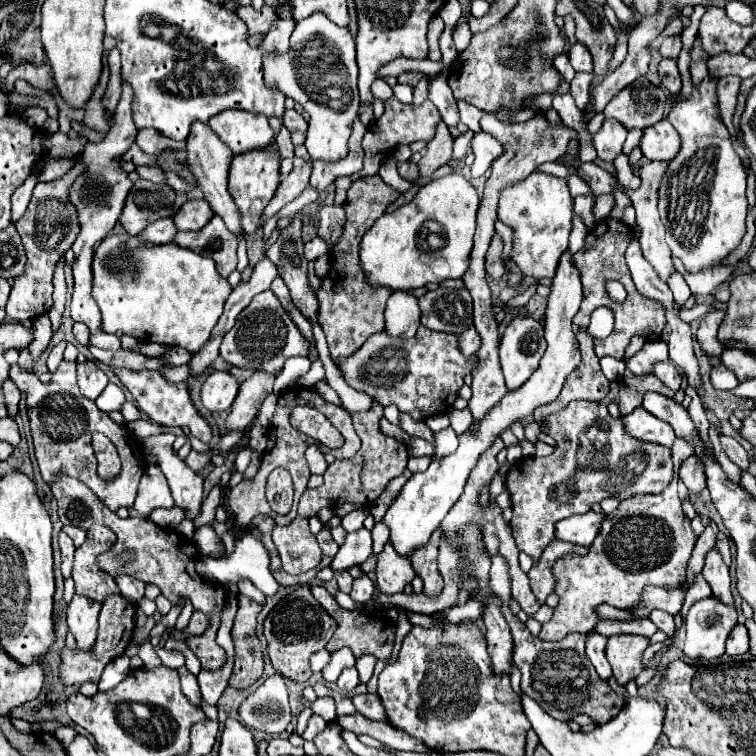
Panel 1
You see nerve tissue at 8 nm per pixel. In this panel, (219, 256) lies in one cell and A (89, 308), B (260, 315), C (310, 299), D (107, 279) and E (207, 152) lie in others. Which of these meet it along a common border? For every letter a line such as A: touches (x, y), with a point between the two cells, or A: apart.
A: apart
B: apart
C: apart
D: touches (201, 255)
E: touches (225, 225)

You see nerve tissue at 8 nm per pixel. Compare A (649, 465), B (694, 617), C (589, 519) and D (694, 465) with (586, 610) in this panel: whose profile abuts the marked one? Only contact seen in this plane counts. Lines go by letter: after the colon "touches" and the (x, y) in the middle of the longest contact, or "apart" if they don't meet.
A: touches (659, 491)
B: apart
C: touches (598, 530)
D: touches (680, 464)

